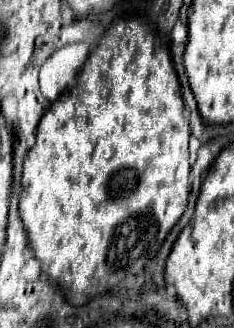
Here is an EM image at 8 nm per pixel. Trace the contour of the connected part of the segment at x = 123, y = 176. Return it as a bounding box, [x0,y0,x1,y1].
[20,18,190,304]

